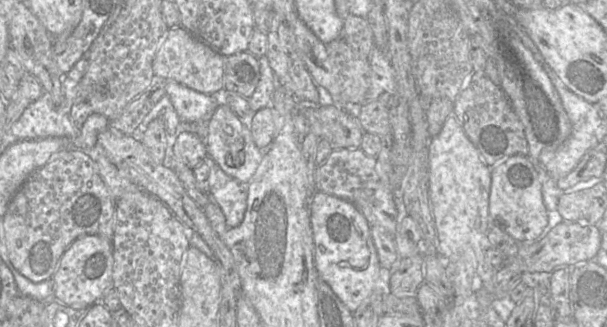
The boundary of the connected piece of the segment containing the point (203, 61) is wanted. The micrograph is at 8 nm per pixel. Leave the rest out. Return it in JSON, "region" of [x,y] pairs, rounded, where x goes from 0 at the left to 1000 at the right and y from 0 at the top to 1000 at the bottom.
{"region":[[[278,86],[250,190],[254,232],[283,242],[328,284],[349,294],[369,281],[369,180],[348,141],[316,107],[305,86]]]}

